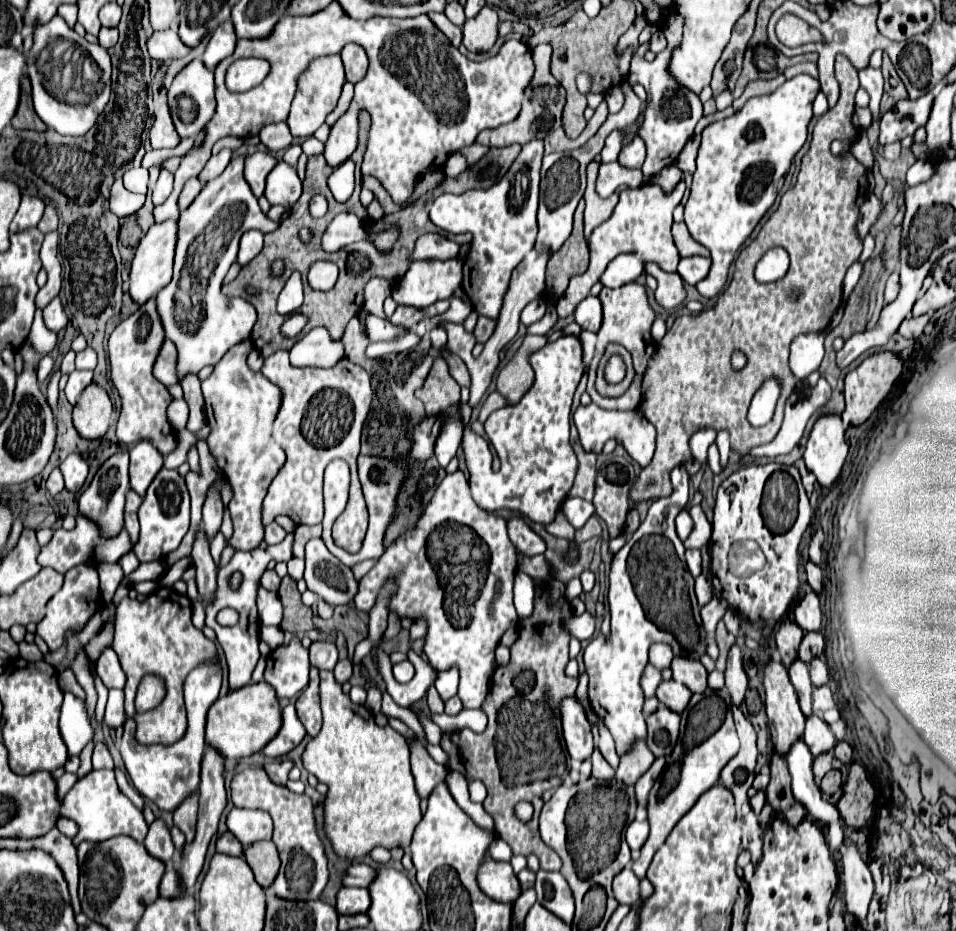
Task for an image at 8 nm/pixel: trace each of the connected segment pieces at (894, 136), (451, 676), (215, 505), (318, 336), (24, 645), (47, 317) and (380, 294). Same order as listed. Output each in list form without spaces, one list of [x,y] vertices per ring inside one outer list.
[[[925,94],[917,100],[899,100],[893,110],[885,112],[881,118],[879,144],[889,144],[915,134],[917,128],[925,126],[933,106],[933,94]]]
[[[455,668],[439,672],[437,674],[437,692],[443,700],[449,700],[451,696],[457,694],[457,682],[459,682],[459,674],[455,672]]]
[[[211,484],[207,490],[207,498],[203,504],[203,530],[209,536],[209,540],[217,534],[219,524],[223,518],[223,502],[221,502],[221,494],[219,490]]]
[[[313,328],[303,340],[291,348],[293,366],[317,366],[333,368],[339,360],[345,358],[345,348],[341,342],[331,340],[325,328]]]
[[[25,640],[19,642],[19,654],[21,654],[25,660],[31,660],[31,662],[37,662],[37,660],[43,658],[41,650],[37,648],[37,644],[35,644],[35,642],[29,644],[29,642],[25,642]]]
[[[59,296],[53,298],[53,300],[49,302],[49,306],[43,310],[43,320],[45,320],[45,326],[47,326],[49,330],[55,330],[55,332],[63,330],[63,328],[69,324],[69,318],[67,318],[67,314],[65,314],[65,308],[63,308]]]
[[[371,280],[365,288],[365,308],[371,314],[387,319],[383,310],[387,296],[391,296],[391,284],[387,284],[387,280]]]

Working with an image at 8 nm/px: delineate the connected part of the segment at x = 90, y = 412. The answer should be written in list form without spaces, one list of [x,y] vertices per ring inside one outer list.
[[[91,382],[73,408],[73,424],[77,432],[87,440],[103,438],[111,424],[111,414],[113,404],[107,390]]]

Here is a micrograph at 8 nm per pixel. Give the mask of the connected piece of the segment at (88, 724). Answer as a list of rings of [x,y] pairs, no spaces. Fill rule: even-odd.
[[[71,692],[64,693],[59,730],[67,744],[69,756],[81,754],[81,750],[95,740],[95,724],[89,716],[87,700],[81,700]]]

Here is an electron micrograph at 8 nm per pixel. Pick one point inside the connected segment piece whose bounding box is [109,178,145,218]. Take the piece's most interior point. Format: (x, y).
(124, 203)

